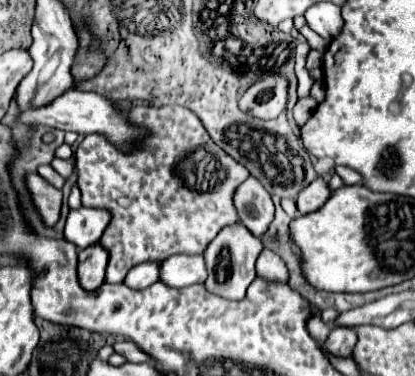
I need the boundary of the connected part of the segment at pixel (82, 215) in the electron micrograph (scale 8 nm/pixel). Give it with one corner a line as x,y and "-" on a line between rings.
71,209
65,223
65,239
71,241
77,249
85,249
99,241
107,223
109,213
105,209

